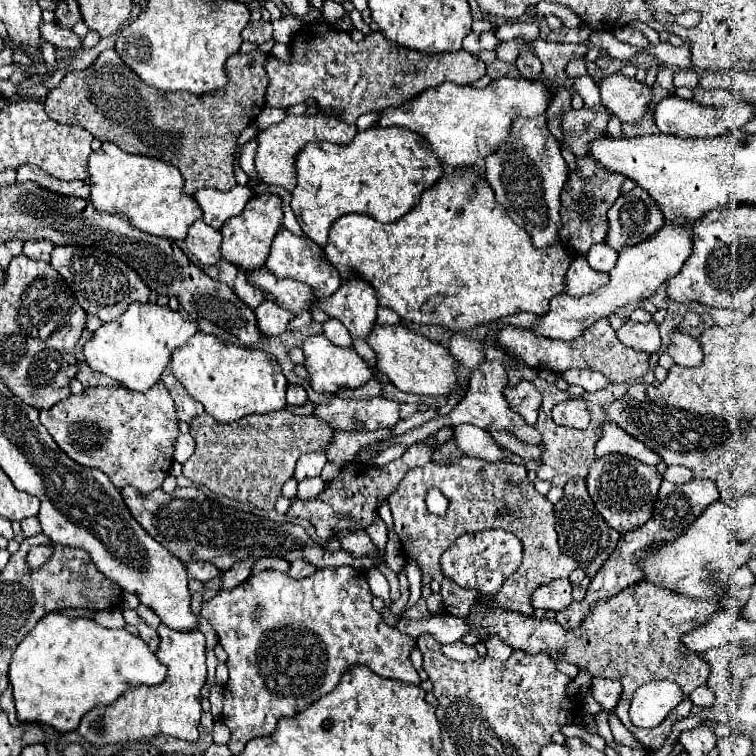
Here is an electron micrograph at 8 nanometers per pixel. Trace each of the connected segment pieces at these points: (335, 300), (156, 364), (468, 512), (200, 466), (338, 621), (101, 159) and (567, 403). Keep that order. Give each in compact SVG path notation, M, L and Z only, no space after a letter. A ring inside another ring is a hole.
M350 272L338 292L324 298L322 304L314 304L314 308L324 310L332 318L338 318L350 330L352 338L366 338L376 322L378 298L366 280L360 280L360 276Z
M134 302L128 312L124 312L118 320L102 324L84 344L82 352L86 364L94 372L102 372L112 380L128 386L130 390L146 392L170 364L172 352L184 346L186 340L196 334L196 330L198 326L194 322L184 320L178 312L172 312L168 306Z
M458 458L448 466L440 466L428 462L420 468L410 470L398 484L398 488L388 496L388 504L394 518L394 530L402 542L402 554L408 560L416 560L420 570L430 574L436 582L440 582L444 610L454 616L466 616L470 612L470 590L456 586L450 578L440 572L440 558L454 544L454 540L466 532L480 532L502 528L520 538L524 546L522 566L506 580L504 588L498 592L498 604L522 612L526 616L532 614L530 596L542 584L550 584L558 578L568 578L578 564L566 556L556 538L556 518L552 502L538 494L534 484L526 476L524 464L514 462L496 462L488 464L474 458ZM430 488L440 488L440 492L450 500L450 508L446 516L434 516L426 508L426 492Z
M282 408L270 414L250 414L228 424L204 412L190 422L190 434L196 440L196 450L188 462L184 462L186 478L232 500L274 510L274 502L282 494L284 482L292 478L298 458L324 448L332 440L334 430L326 420L298 416Z
M340 566L336 570L318 570L306 578L290 578L284 572L262 570L246 578L240 586L222 590L202 604L202 616L214 626L218 640L228 654L226 666L230 670L230 680L224 690L222 720L232 734L228 742L230 752L240 754L248 740L272 734L282 716L294 716L320 696L328 694L338 684L342 672L354 664L366 664L384 678L420 684L418 672L410 662L416 640L402 634L396 626L388 626L382 614L372 608L372 598L364 572Z
M104 142L98 152L92 152L88 156L88 174L90 202L94 204L94 208L128 220L148 234L182 240L190 224L202 218L198 202L188 194L184 196L182 192L184 180L178 168L162 160L128 154L116 144Z
M564 400L552 408L552 420L562 426L586 428L590 422L590 412L586 410L584 400Z

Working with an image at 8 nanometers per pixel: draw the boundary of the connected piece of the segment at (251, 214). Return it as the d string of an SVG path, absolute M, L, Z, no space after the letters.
M258 194L258 196L252 196L246 204L246 208L226 220L226 224L222 226L222 260L234 264L236 268L240 270L256 270L256 268L262 268L268 254L270 254L270 244L276 236L276 232L280 230L282 226L282 202L276 194Z

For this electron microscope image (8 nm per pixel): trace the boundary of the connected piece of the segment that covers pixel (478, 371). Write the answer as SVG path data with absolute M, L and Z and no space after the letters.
M486 360L486 362L482 362L480 366L474 368L472 378L470 378L470 388L468 388L464 400L462 400L450 414L429 420L422 426L409 430L403 435L392 436L392 438L386 440L386 442L376 442L374 446L370 446L370 452L372 452L372 454L380 454L380 452L388 450L390 446L398 446L398 444L409 447L413 443L435 434L443 426L456 426L456 424L474 424L474 426L484 428L484 430L488 430L488 432L490 432L490 430L502 430L502 428L506 428L506 430L510 430L512 434L516 434L518 438L522 438L522 440L528 442L528 444L540 444L540 440L542 440L542 438L540 438L540 432L538 432L534 426L528 426L528 424L526 424L516 412L512 412L510 406L506 404L504 394L502 394L502 388L504 388L504 386L508 386L508 378L506 378L506 370L502 368L502 364L500 364L500 362L488 362L488 360Z

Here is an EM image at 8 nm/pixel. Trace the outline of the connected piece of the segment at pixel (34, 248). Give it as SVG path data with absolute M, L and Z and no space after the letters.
M36 240L36 242L24 242L24 254L30 260L42 260L42 262L50 262L50 254L54 250L54 244L50 244L50 240Z

